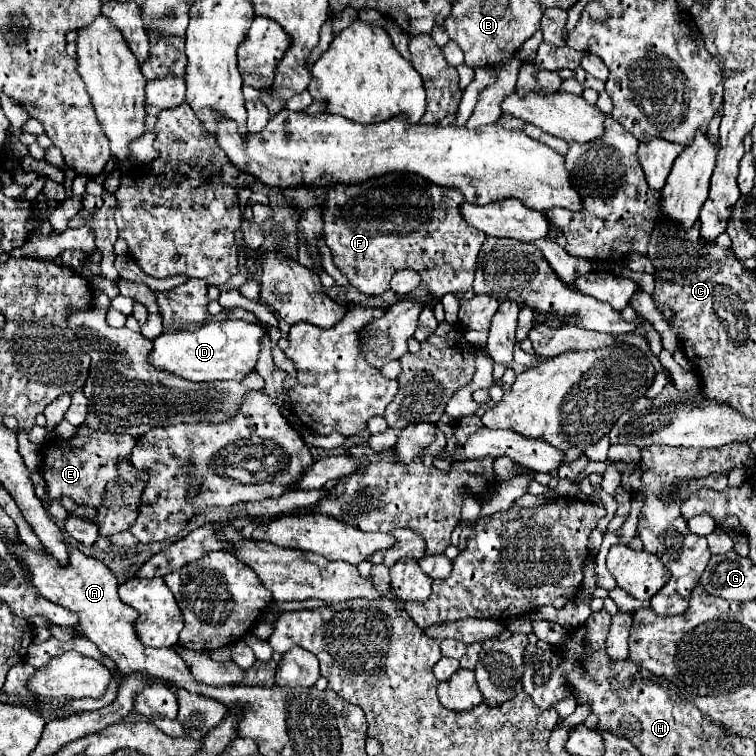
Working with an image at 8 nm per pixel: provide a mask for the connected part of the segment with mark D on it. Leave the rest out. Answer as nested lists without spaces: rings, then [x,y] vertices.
[[[212,319],[192,331],[162,333],[160,337],[154,339],[154,349],[150,351],[148,361],[156,369],[168,371],[188,381],[218,381],[218,379],[242,381],[256,367],[262,335],[264,331],[254,323]]]

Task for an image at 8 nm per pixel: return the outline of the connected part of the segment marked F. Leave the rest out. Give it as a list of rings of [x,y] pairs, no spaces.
[[[388,173],[386,177],[374,177],[362,185],[338,185],[338,189],[330,189],[326,197],[324,241],[334,255],[336,267],[360,293],[382,295],[390,289],[388,285],[394,271],[408,267],[420,273],[422,283],[438,299],[446,293],[466,293],[472,287],[476,257],[486,235],[462,221],[458,205],[460,199],[452,201],[450,189],[438,189],[438,185],[430,185],[430,181],[424,177],[414,177],[414,173]]]

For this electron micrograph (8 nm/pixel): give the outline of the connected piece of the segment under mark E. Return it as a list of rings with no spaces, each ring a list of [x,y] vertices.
[[[80,425],[76,429],[74,437],[70,437],[66,441],[54,439],[52,447],[46,447],[50,451],[42,451],[42,461],[38,465],[38,471],[46,483],[46,495],[50,499],[70,497],[78,505],[92,507],[104,505],[106,483],[120,481],[118,461],[128,459],[134,445],[136,445],[136,439],[132,435],[98,431],[88,425]]]

